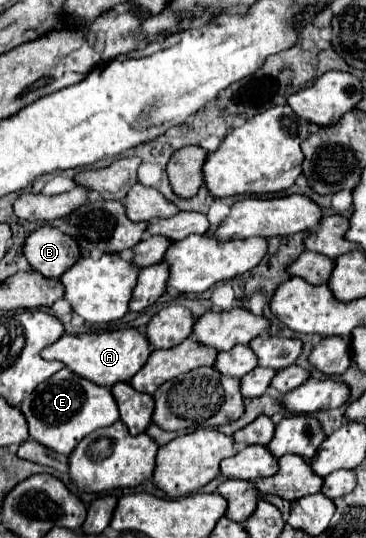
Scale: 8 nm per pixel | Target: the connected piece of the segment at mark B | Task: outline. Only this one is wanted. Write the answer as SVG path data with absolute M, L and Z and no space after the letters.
M43 225L37 227L23 243L25 257L33 271L43 277L59 277L79 259L79 245L59 229Z

